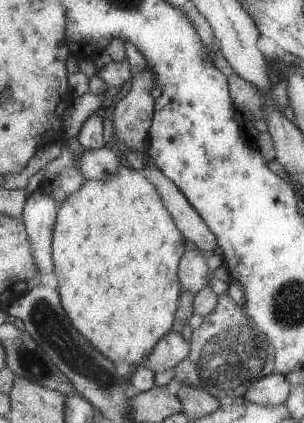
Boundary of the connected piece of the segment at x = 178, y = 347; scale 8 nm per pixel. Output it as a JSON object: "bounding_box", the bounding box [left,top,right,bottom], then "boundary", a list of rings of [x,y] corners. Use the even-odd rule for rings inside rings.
{"bounding_box":[142,331,192,374],"boundary":[[[173,331],[166,335],[154,353],[148,357],[147,361],[142,365],[146,369],[151,369],[154,373],[159,374],[168,370],[174,370],[192,353],[192,344],[186,341],[186,337],[182,333]]]}

